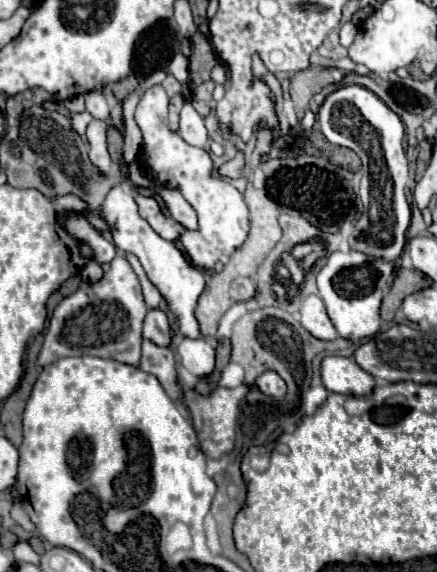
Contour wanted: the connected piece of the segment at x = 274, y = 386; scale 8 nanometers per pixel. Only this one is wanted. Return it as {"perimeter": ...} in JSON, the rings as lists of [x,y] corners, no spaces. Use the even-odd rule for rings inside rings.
{"perimeter":[[[274,371],[262,373],[256,383],[258,383],[260,391],[264,391],[266,395],[272,395],[272,397],[276,397],[276,399],[282,399],[284,393],[286,393],[286,383],[284,383]]]}

